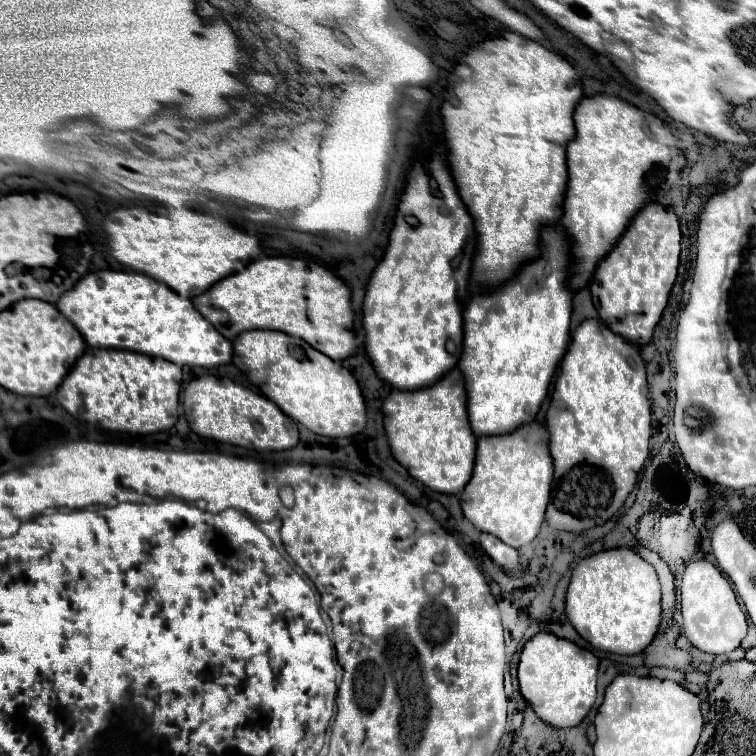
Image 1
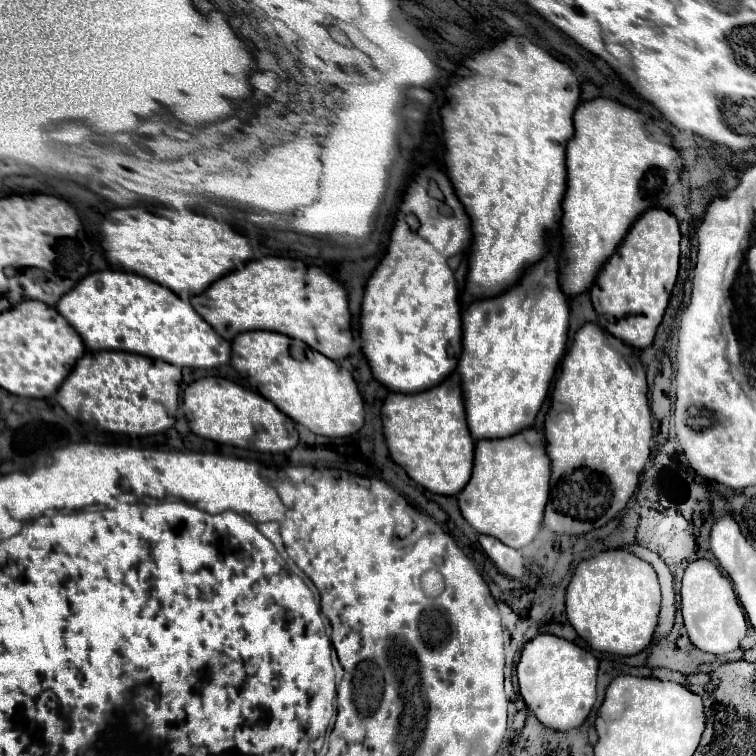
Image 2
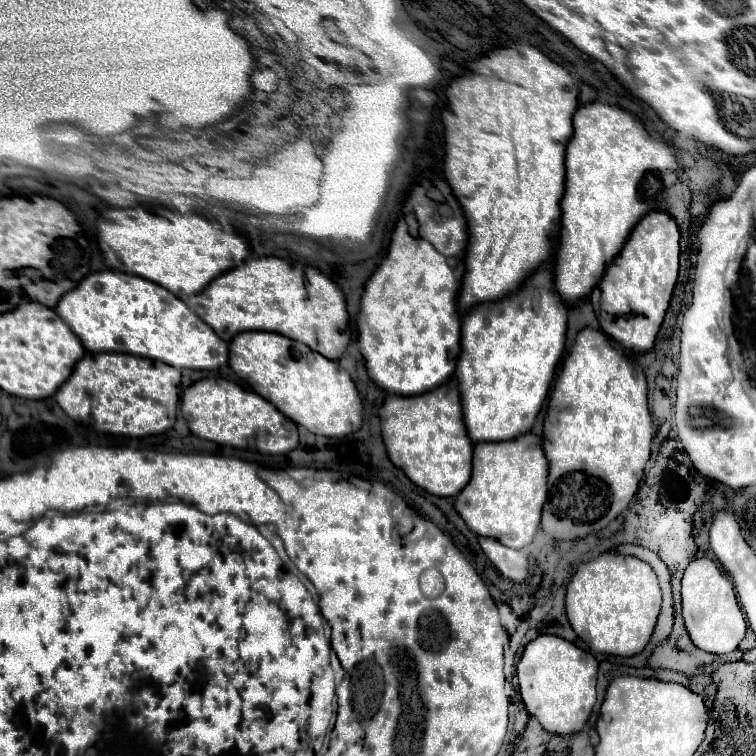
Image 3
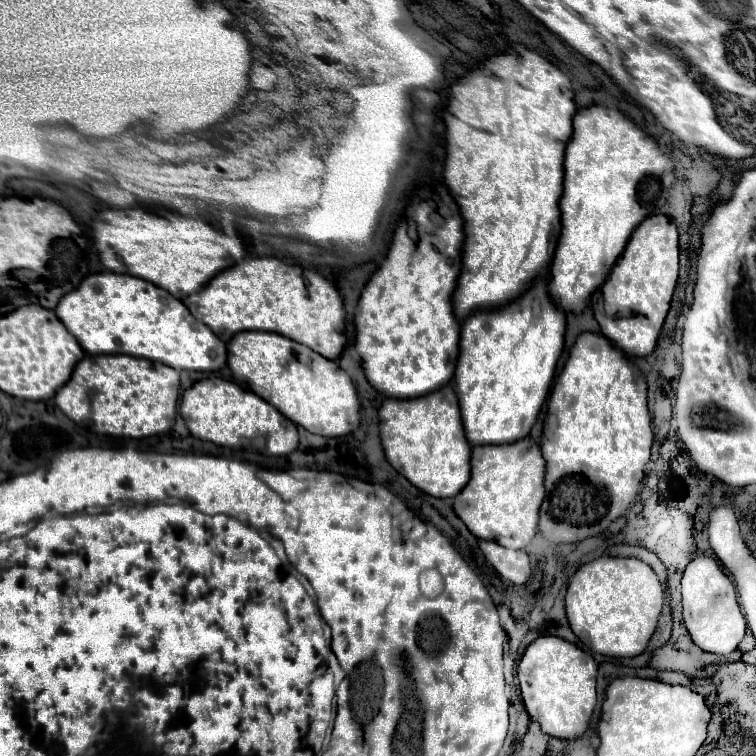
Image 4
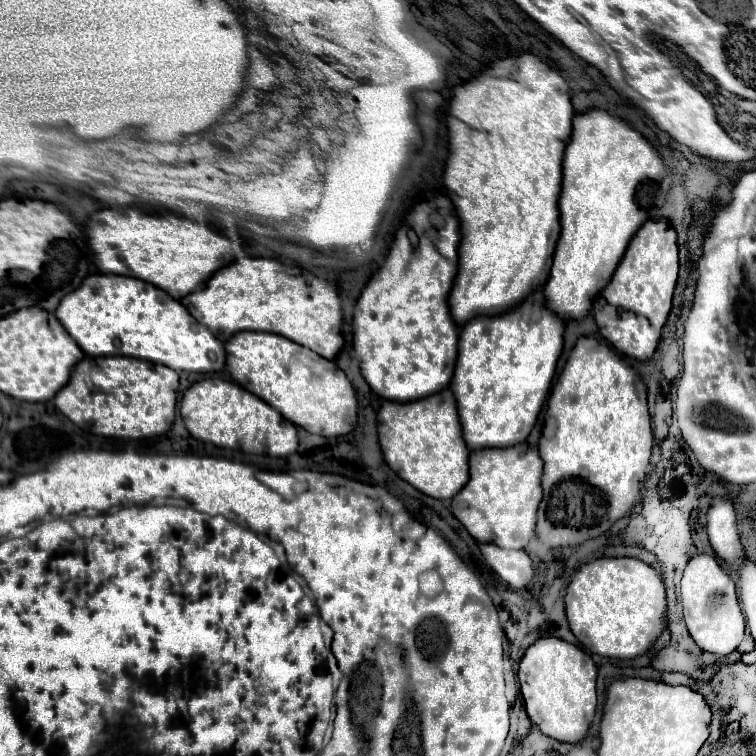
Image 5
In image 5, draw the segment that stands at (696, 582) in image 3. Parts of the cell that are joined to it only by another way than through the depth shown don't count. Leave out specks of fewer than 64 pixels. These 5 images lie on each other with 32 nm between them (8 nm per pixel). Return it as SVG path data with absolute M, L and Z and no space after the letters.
M700 554L688 562L682 576L682 604L688 632L702 650L726 656L738 648L744 636L744 616L736 598L734 580L714 556Z

